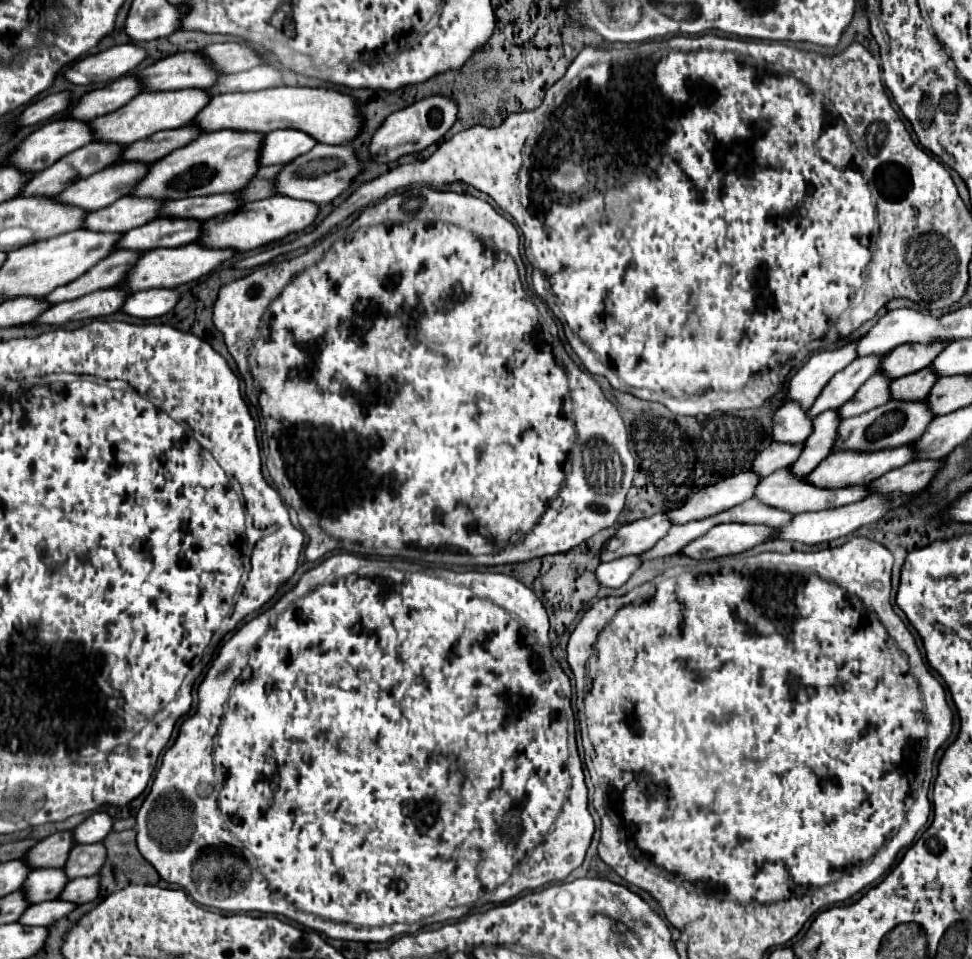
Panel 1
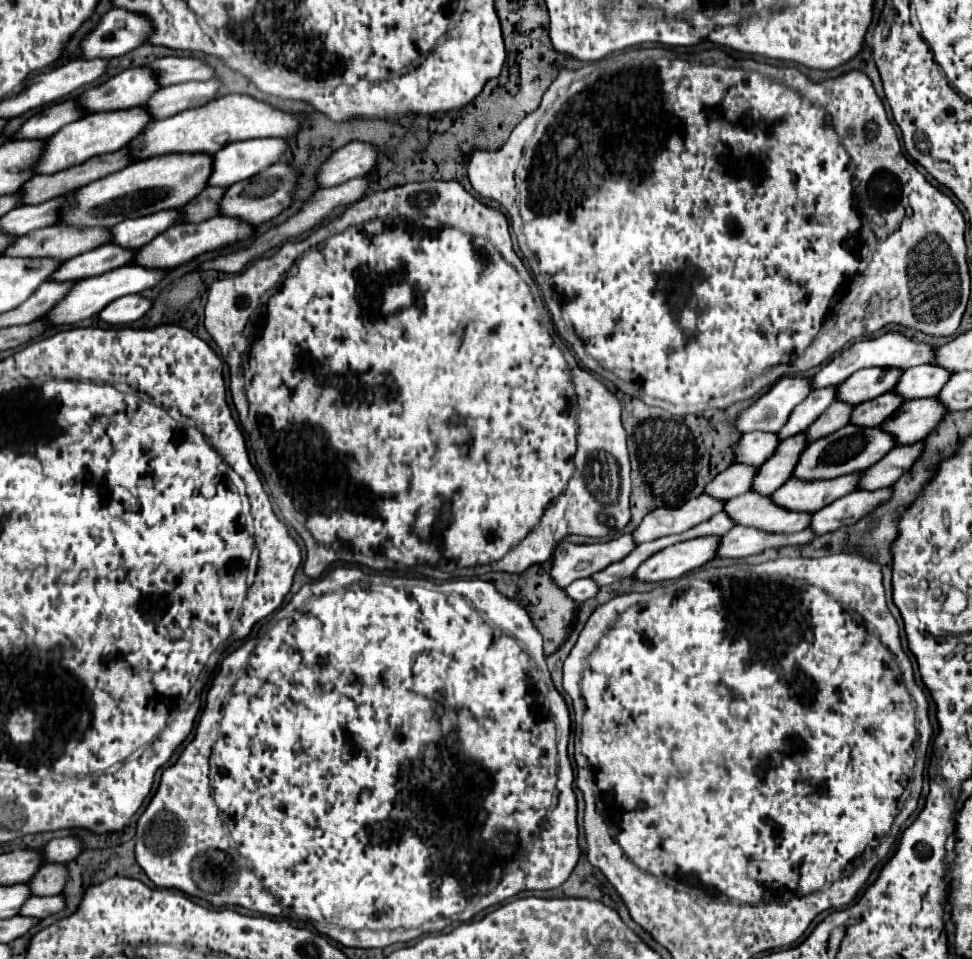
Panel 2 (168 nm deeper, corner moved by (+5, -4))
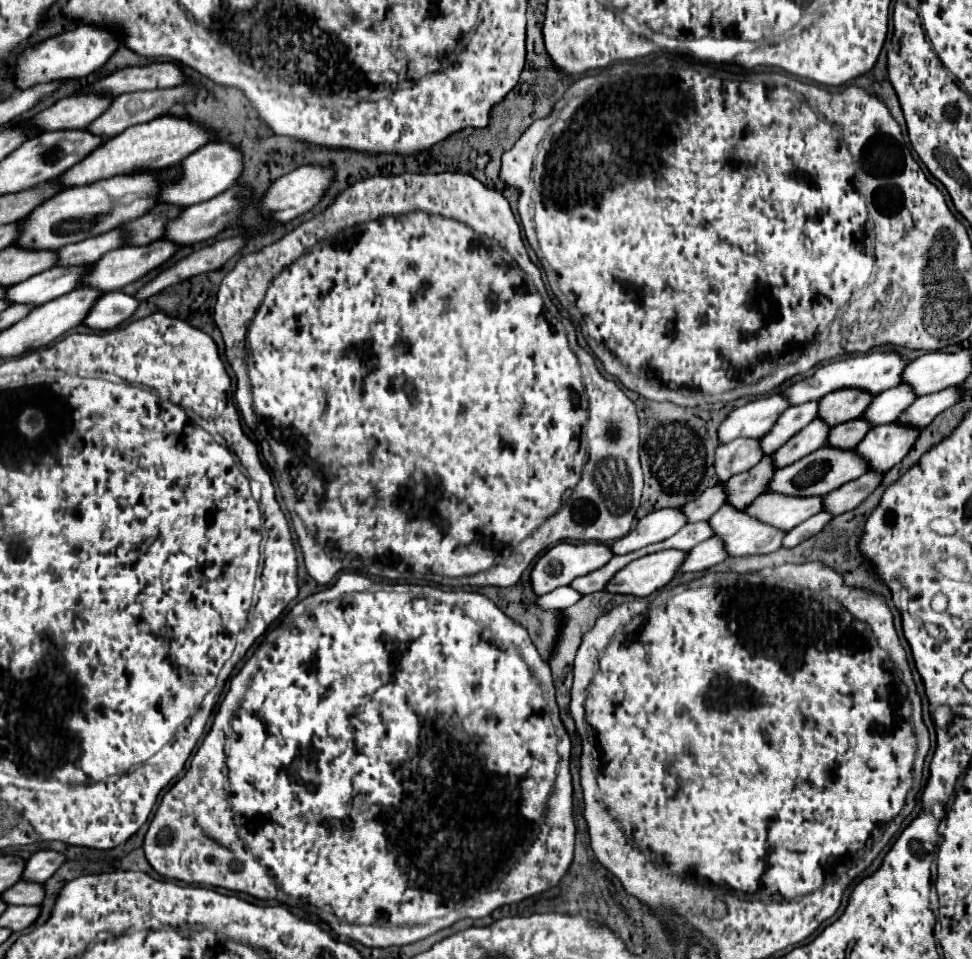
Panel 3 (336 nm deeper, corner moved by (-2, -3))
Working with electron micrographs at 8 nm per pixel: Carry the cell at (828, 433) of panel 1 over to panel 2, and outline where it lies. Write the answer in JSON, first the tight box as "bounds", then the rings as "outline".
{"bounds":[751,435,805,495],"outline":[[[793,435],[779,443],[775,453],[759,467],[757,475],[753,477],[751,491],[759,495],[771,495],[777,487],[781,487],[793,473],[797,465],[797,455],[805,449],[805,435]]]}

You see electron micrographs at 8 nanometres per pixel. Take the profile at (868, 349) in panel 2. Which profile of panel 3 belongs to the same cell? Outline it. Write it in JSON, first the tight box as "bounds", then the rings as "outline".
{"bounds":[784,352,910,406],"outline":[[[868,352],[868,354],[858,354],[858,356],[848,356],[844,360],[836,360],[830,362],[826,366],[820,366],[812,376],[798,380],[796,384],[792,384],[790,388],[784,390],[784,396],[790,400],[792,406],[796,404],[804,404],[810,400],[820,400],[822,396],[826,396],[832,390],[838,388],[862,388],[868,390],[870,394],[880,394],[896,384],[900,384],[900,374],[904,372],[904,366],[908,366],[910,362],[898,354],[898,352]]]}

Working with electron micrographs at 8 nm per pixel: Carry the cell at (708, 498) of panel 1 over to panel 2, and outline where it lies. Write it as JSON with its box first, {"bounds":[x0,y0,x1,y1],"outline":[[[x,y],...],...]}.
{"bounds":[633,495,723,545],"outline":[[[699,495],[697,499],[691,499],[689,503],[677,509],[655,509],[645,515],[641,525],[633,531],[633,541],[639,545],[665,535],[683,533],[689,527],[701,523],[703,519],[711,519],[715,513],[721,511],[721,507],[723,503],[717,503],[717,499]]]}

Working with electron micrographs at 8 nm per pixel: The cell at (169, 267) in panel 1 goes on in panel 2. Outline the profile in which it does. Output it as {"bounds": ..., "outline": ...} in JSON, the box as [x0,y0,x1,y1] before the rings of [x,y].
{"bounds":[45,265,165,327],"outline":[[[125,265],[125,267],[119,267],[117,271],[109,271],[105,275],[99,275],[99,277],[93,277],[93,279],[83,279],[81,283],[75,283],[71,287],[71,291],[55,303],[55,307],[51,311],[45,313],[45,321],[51,325],[51,327],[59,327],[59,325],[75,325],[83,319],[89,319],[91,315],[97,315],[105,305],[109,305],[111,301],[115,301],[117,297],[123,297],[123,295],[133,295],[133,293],[141,293],[143,289],[149,289],[149,287],[155,287],[161,279],[163,279],[165,271],[161,269],[145,269],[145,267],[137,267],[137,265]]]}

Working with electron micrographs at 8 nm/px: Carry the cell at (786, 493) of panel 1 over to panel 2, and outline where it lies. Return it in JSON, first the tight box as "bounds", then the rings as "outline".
{"bounds":[723,491,811,535],"outline":[[[747,491],[737,499],[729,499],[723,511],[735,525],[755,527],[773,535],[793,535],[807,527],[811,513],[789,513],[781,511],[781,507],[773,507],[769,497],[753,495]]]}

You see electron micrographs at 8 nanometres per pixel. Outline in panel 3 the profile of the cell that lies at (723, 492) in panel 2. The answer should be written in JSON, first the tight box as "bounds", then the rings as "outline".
{"bounds":[682,482,724,522],"outline":[[[720,482],[716,486],[710,486],[708,490],[704,490],[704,494],[700,494],[700,498],[688,502],[682,506],[682,510],[688,516],[688,522],[700,522],[700,520],[708,520],[712,514],[716,514],[716,510],[724,504],[724,490],[720,490]]]}

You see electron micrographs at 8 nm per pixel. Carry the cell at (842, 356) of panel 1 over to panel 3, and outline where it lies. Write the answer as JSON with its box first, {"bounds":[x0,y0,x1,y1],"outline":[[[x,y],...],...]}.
{"bounds":[718,394,788,444],"outline":[[[772,394],[732,410],[718,430],[720,444],[728,444],[734,438],[762,438],[788,408],[784,394]]]}

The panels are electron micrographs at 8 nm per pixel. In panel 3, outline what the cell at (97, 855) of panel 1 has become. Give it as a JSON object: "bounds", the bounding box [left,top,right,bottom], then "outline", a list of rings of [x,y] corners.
{"bounds":[2,882,44,906],"outline":[[[18,882],[14,884],[10,890],[6,890],[2,894],[2,900],[8,902],[10,906],[12,904],[26,904],[26,906],[32,906],[32,904],[42,904],[44,900],[44,884],[40,882]]]}

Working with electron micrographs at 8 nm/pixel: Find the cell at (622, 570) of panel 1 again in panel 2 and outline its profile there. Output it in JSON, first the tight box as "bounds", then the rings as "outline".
{"bounds":[565,579,599,603],"outline":[[[577,579],[569,587],[565,587],[565,595],[569,599],[573,599],[575,603],[583,603],[583,601],[591,599],[593,595],[597,595],[597,591],[599,591],[599,587],[591,579]]]}

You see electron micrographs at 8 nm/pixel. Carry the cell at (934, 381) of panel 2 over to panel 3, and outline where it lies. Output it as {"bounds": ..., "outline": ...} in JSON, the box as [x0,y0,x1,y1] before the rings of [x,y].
{"bounds":[864,384,916,426],"outline":[[[898,384],[892,390],[884,390],[884,394],[878,394],[864,412],[864,418],[870,420],[872,426],[894,422],[906,410],[906,406],[912,406],[914,398],[916,394],[908,392],[904,384]]]}

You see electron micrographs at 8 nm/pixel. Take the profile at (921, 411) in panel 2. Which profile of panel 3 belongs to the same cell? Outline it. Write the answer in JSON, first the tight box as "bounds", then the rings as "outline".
{"bounds":[856,422,920,472],"outline":[[[896,422],[874,426],[856,446],[856,452],[868,460],[872,470],[888,472],[908,454],[918,436],[920,430],[904,430],[904,426],[896,426]]]}

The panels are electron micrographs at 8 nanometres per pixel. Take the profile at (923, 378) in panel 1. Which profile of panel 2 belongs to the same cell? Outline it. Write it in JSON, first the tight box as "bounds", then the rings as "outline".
{"bounds":[851,391,899,427],"outline":[[[893,391],[887,395],[881,395],[869,403],[861,403],[861,407],[855,407],[851,413],[851,423],[859,427],[879,427],[883,419],[889,417],[891,411],[899,407]]]}

